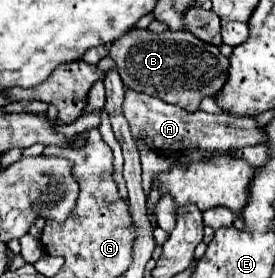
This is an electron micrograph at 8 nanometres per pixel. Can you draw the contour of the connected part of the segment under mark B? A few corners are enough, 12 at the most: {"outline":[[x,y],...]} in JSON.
{"outline":[[133,27],[109,55],[127,89],[197,111],[229,59],[189,31]]}

